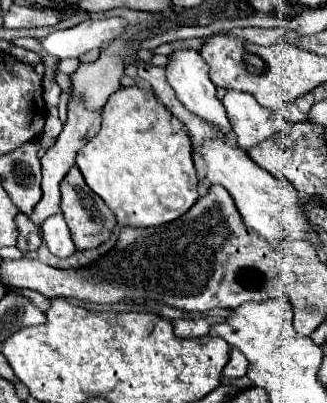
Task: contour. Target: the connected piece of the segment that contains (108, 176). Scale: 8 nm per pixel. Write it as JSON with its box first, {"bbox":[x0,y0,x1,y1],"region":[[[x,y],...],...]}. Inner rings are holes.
{"bbox":[77,85,199,227],"region":[[[133,85],[121,87],[105,103],[101,131],[79,151],[77,167],[83,173],[85,183],[117,215],[121,227],[157,227],[181,217],[199,197],[191,151],[191,139],[183,123],[155,99],[153,91]]]}

